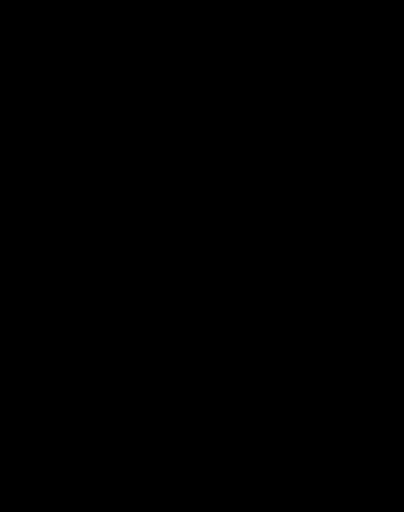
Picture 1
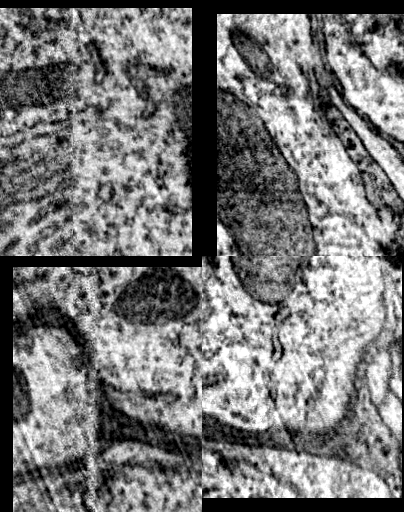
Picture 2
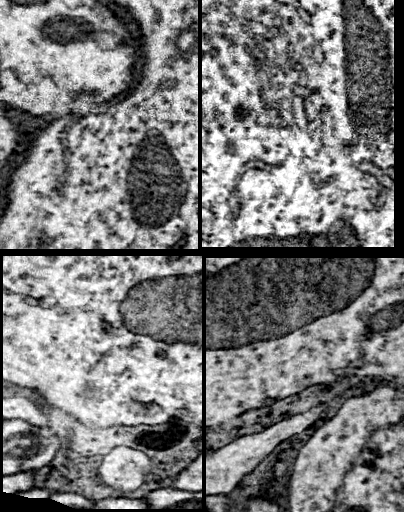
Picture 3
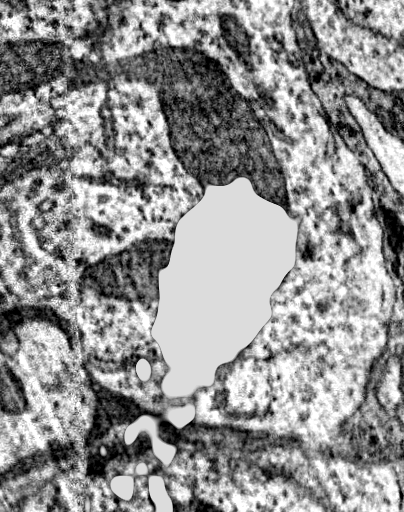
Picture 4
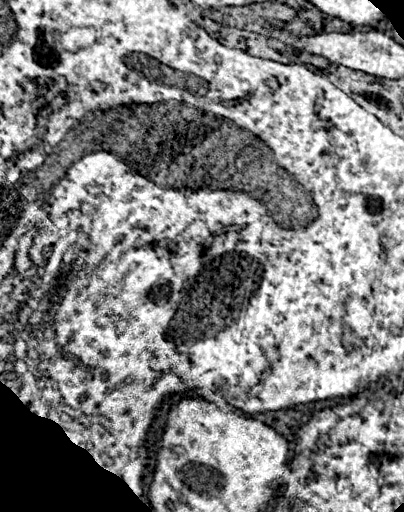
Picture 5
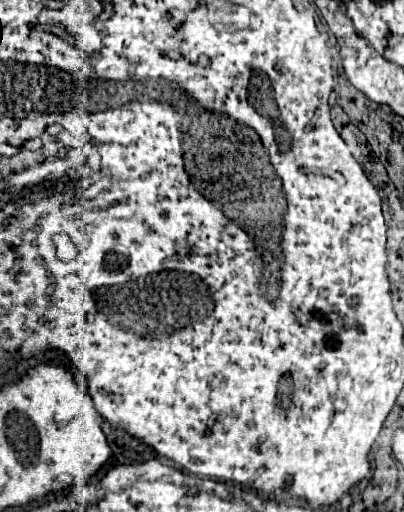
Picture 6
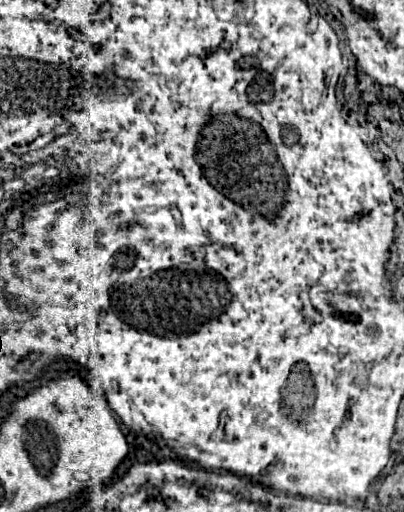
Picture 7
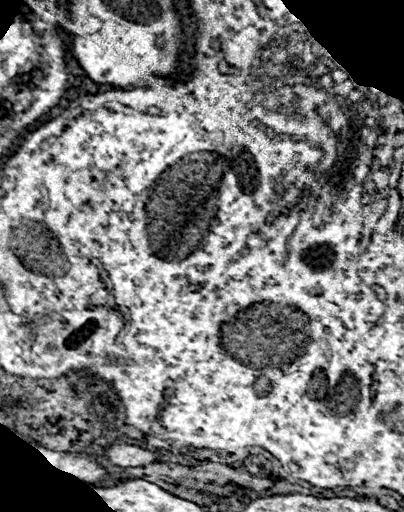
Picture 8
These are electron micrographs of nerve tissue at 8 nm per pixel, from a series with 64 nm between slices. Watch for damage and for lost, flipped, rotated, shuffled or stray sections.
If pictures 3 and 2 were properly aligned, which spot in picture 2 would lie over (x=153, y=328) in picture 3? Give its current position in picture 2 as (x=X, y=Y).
(x=288, y=269)

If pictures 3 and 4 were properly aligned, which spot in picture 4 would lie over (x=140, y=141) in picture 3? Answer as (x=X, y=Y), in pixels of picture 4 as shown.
(x=101, y=288)

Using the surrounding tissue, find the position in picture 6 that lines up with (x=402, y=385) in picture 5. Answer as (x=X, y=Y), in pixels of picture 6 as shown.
(x=226, y=491)

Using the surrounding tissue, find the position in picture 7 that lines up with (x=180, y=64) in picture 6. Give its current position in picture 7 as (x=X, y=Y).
(x=186, y=56)

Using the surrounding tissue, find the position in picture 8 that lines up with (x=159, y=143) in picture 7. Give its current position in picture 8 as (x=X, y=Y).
(x=329, y=278)

